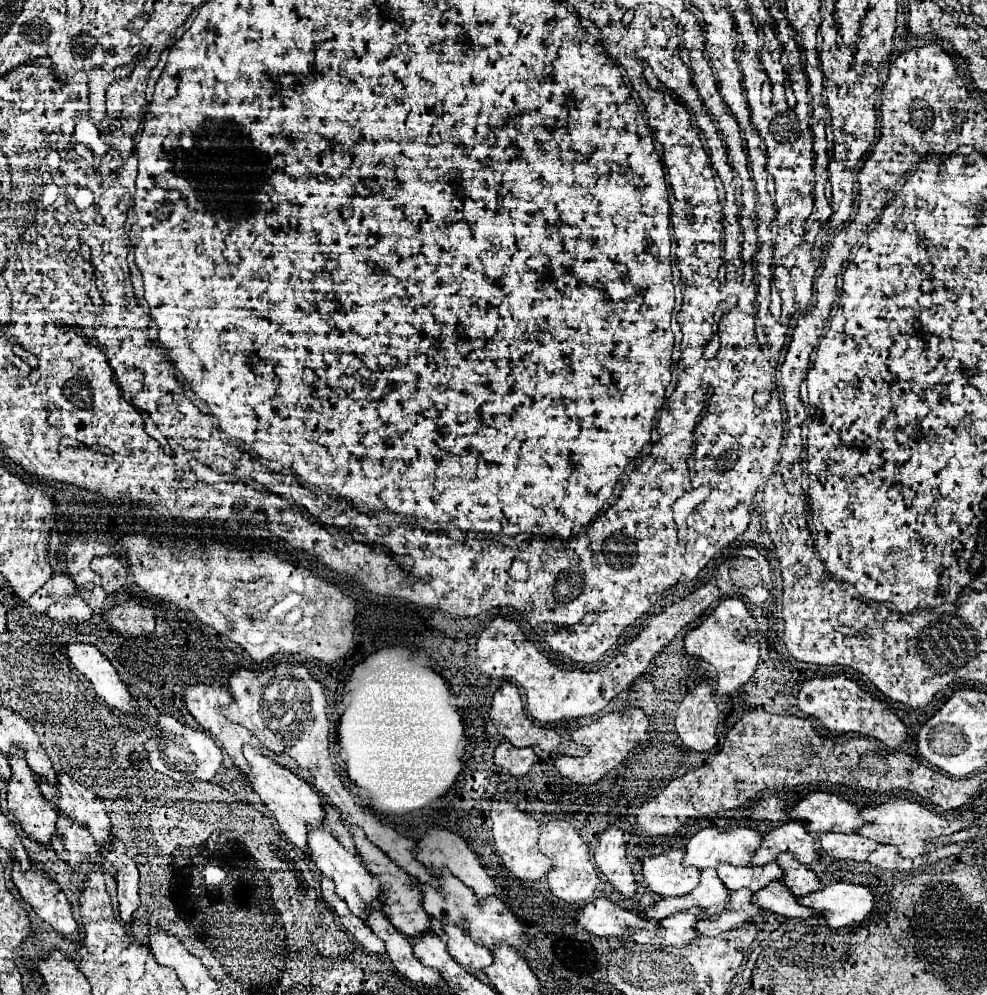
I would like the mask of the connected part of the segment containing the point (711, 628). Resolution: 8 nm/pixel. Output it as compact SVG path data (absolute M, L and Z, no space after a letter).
M725 598L719 602L719 606L715 610L711 610L711 614L697 628L687 632L687 636L684 638L684 648L687 650L687 654L701 656L709 664L713 664L717 670L717 676L723 674L723 684L721 684L721 676L719 676L717 694L731 694L739 686L749 682L749 678L753 676L753 672L757 668L759 638L755 636L755 632L757 632L757 628L753 624L753 616L749 614L745 602L739 598Z

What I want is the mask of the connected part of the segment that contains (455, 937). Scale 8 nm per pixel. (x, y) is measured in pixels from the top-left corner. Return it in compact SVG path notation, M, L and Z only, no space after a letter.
M445 926L447 950L467 970L483 970L493 964L493 956L485 946L475 944L469 934L459 926Z

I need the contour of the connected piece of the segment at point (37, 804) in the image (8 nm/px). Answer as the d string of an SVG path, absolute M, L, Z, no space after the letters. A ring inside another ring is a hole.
M11 750L11 756L9 756L9 766L11 766L11 782L9 782L9 788L7 788L7 808L9 812L15 816L15 820L21 824L23 832L39 842L39 844L51 844L53 838L59 838L63 840L61 834L57 834L57 816L59 812L43 798L41 790L39 790L39 782L35 780L31 768L27 766L25 754L19 752L19 750Z

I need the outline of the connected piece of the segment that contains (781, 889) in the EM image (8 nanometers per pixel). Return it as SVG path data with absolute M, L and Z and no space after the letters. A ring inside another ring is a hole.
M773 882L765 888L761 888L759 892L755 892L755 902L769 912L781 914L781 916L789 916L789 918L811 918L815 916L815 912L811 912L811 908L803 906L797 902L797 898L791 894L791 890L787 886L783 886L783 882Z

